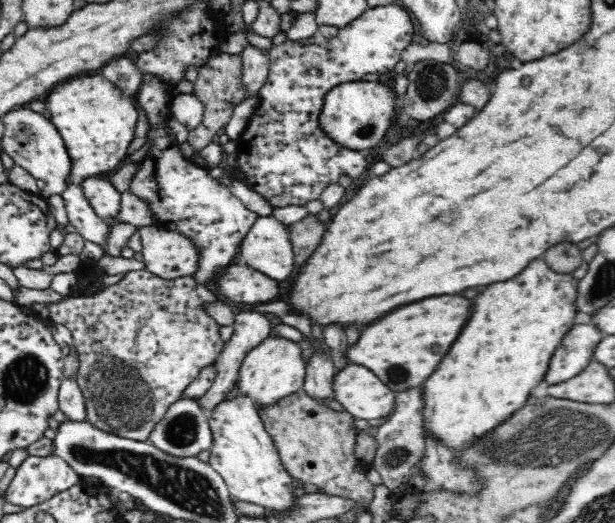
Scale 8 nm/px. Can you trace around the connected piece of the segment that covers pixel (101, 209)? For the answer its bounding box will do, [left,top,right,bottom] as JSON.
[82,177,120,222]

